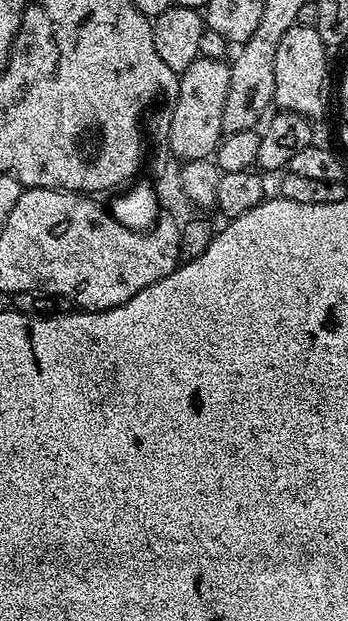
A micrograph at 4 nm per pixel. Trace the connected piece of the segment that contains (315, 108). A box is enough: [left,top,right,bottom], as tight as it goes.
[274,26,329,120]

